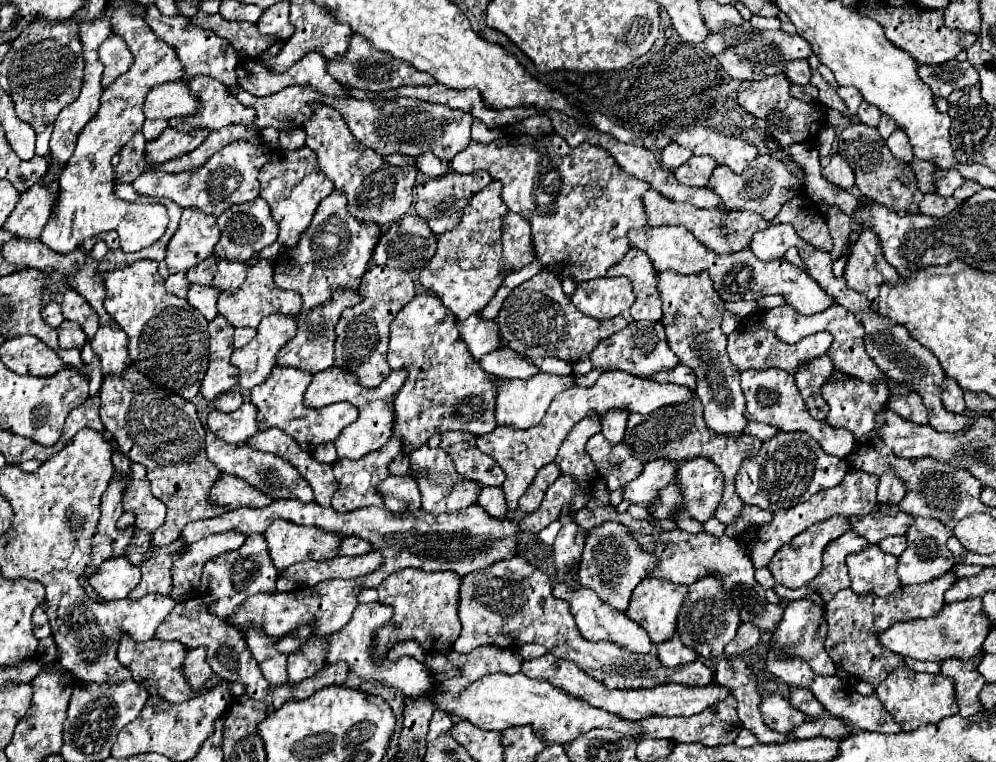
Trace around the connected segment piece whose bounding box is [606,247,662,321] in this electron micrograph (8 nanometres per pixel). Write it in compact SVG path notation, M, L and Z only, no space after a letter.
M632 247L622 261L614 263L608 271L606 277L616 277L622 275L630 279L636 301L630 307L630 315L634 321L660 321L662 319L662 303L660 295L656 291L656 269L652 267L648 255L644 251Z

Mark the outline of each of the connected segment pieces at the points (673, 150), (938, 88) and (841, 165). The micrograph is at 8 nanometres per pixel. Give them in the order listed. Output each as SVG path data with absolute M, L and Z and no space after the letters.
M670 143L664 147L662 151L662 161L668 169L678 169L680 165L684 165L688 159L692 157L692 151L688 147L680 147L676 143Z
M956 59L942 65L918 63L918 77L932 89L936 97L948 97L954 89L972 87L980 81L970 63L960 63Z
M834 155L826 167L822 169L822 175L830 181L830 183L836 183L838 187L842 189L852 189L854 187L854 173L850 169L850 165L840 157L840 155Z

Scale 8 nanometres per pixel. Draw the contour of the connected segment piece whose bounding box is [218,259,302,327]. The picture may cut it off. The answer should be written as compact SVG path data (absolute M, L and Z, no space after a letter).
M262 259L250 267L248 279L236 289L236 291L222 291L218 297L218 311L222 317L226 317L234 327L258 327L260 321L268 315L280 313L280 315L298 315L302 307L302 297L296 291L286 291L276 287L274 279L274 267L270 261Z

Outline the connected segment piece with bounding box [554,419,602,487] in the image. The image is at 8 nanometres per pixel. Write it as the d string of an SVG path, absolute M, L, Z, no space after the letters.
M582 419L576 427L572 427L554 459L554 463L560 467L560 475L570 475L580 487L594 483L598 469L586 453L586 441L600 431L602 427L598 419Z

